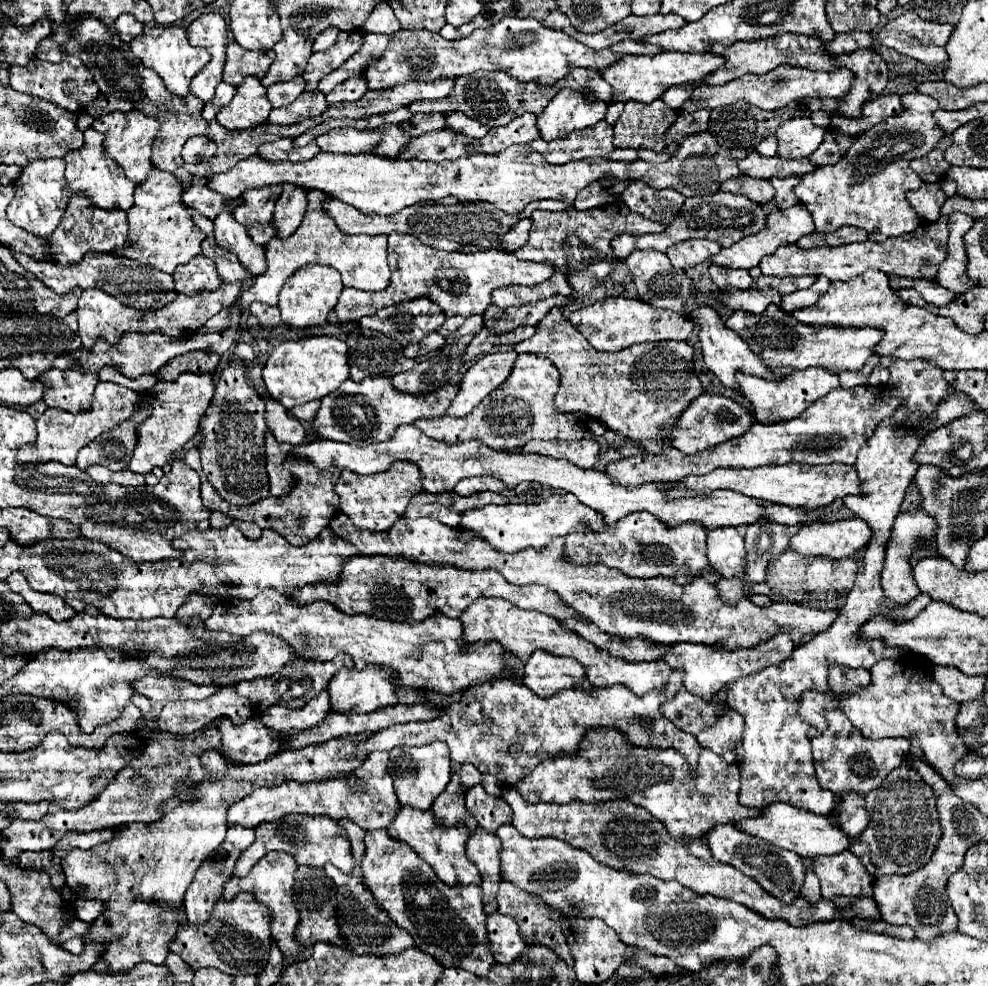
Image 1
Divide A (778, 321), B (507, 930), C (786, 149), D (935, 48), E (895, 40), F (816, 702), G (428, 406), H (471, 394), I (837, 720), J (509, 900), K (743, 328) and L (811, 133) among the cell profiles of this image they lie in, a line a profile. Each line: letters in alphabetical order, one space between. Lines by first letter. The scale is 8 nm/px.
A K
B
C L
D E
F
G
H
I
J

